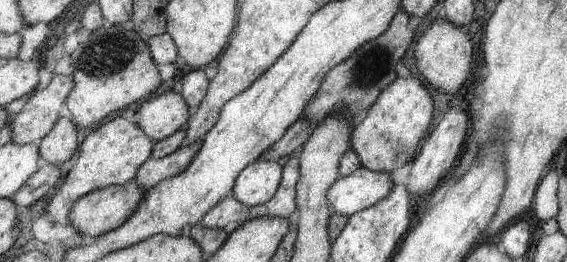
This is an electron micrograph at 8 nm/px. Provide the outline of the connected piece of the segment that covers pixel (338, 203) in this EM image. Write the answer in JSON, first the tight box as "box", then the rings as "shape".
{"box":[327,166,394,242],"shape":[[[362,166],[350,176],[339,176],[327,196],[331,209],[335,211],[330,222],[332,242],[345,229],[351,214],[369,209],[394,188],[392,173],[376,172]]]}

